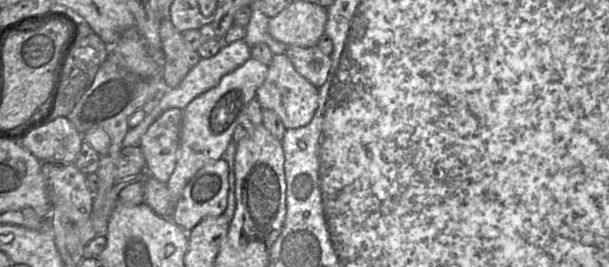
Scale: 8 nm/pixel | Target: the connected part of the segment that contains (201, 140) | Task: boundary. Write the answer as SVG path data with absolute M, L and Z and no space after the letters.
M250 58L223 76L217 86L193 99L183 110L179 155L167 186L173 202L177 202L189 180L203 166L223 159L233 132L249 102L257 97L257 89L267 77L268 66Z

